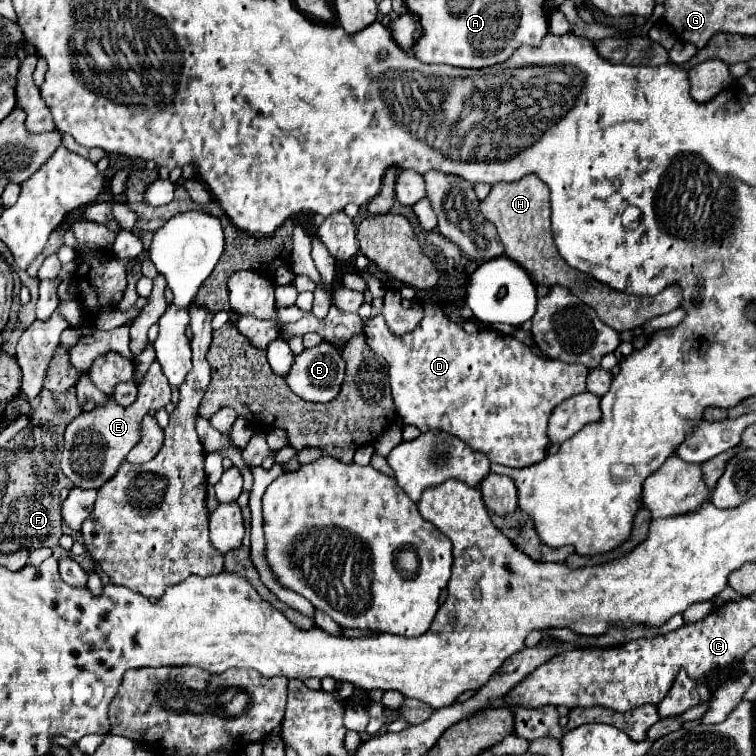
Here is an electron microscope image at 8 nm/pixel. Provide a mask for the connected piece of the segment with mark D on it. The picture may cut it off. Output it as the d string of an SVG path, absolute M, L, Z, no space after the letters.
M426 305L428 311L412 333L400 337L394 335L382 315L372 317L364 327L370 349L382 355L388 363L392 399L402 423L414 425L422 433L444 431L458 437L472 451L484 453L492 463L516 469L540 463L548 449L548 417L558 403L586 391L586 367L580 363L562 363L556 359L538 357L522 341L494 329L480 329L470 335L458 323L450 321L438 305Z

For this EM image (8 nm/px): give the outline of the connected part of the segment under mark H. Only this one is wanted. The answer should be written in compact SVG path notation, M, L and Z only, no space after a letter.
M526 175L520 183L496 183L492 187L488 199L480 203L480 211L486 221L494 223L498 229L500 241L504 245L506 257L512 261L520 263L528 275L534 279L538 285L562 285L566 287L572 295L576 295L582 303L592 307L598 317L612 329L626 331L626 329L636 329L642 327L648 319L670 313L672 309L680 307L682 301L682 291L678 285L672 285L658 293L656 297L636 297L636 295L626 295L610 289L608 285L602 285L588 275L572 269L558 253L554 239L552 239L552 229L550 229L550 207L548 207L548 187L536 179L536 175Z

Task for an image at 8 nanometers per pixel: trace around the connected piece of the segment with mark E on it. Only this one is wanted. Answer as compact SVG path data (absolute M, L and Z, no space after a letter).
M152 363L142 385L138 387L138 397L130 407L120 407L114 397L108 397L104 405L94 407L90 413L80 413L72 419L64 431L62 449L62 471L80 489L100 489L106 481L116 475L118 467L130 453L130 449L140 441L140 423L148 411L158 411L170 403L170 385L160 371L160 363Z

